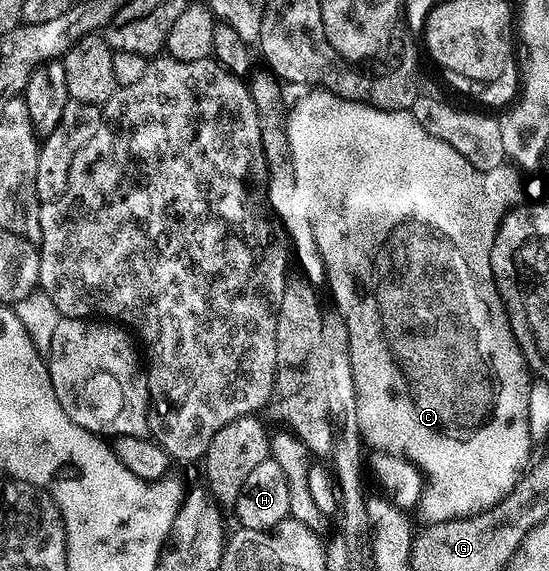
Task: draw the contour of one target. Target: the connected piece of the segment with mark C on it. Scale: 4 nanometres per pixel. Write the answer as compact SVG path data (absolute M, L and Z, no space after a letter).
M307 90L292 108L290 105L285 116L285 128L291 137L289 150L293 171L297 173L297 184L310 199L313 238L325 266L325 284L331 287L331 296L343 315L341 324L347 331L348 354L358 400L359 431L366 443L372 444L372 449L403 456L426 474L421 509L430 523L470 518L476 512L482 512L484 508L503 500L514 490L521 473L528 467L527 459L533 447L529 428L529 394L533 376L517 346L493 278L491 251L499 231L494 229L489 205L485 202L485 186L482 182L471 181L467 164L463 164L463 156L457 154L453 146L435 140L433 134L420 129L410 115L386 112L383 108L374 108L372 104L363 104L360 100L346 100L336 92Z

